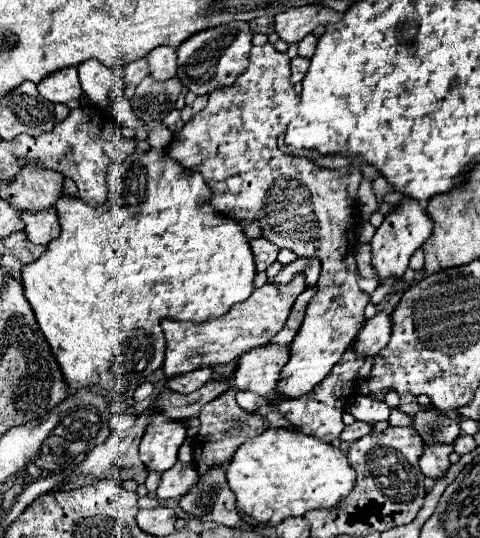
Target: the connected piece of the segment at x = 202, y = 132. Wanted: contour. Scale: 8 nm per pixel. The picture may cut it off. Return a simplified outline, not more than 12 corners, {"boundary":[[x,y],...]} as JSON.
{"boundary":[[253,46],[175,134],[217,216],[319,258],[269,402],[299,398],[365,326],[361,172],[287,156],[287,54]]}

